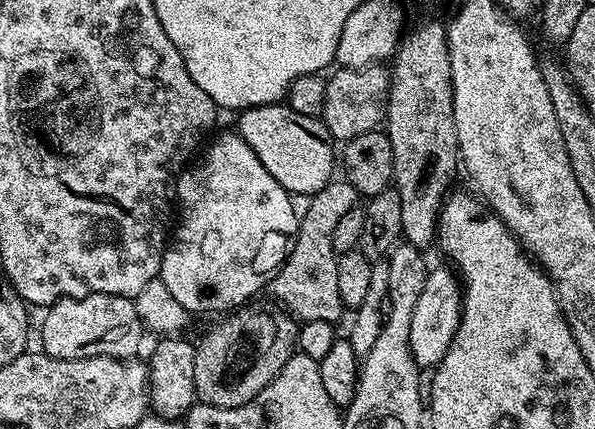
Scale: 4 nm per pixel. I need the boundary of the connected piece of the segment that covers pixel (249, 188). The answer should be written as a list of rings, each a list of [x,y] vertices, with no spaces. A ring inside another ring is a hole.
[[[222,135],[208,147],[202,167],[191,166],[178,177],[176,203],[182,206],[182,216],[179,219],[177,216],[172,238],[162,255],[160,278],[186,311],[229,313],[249,304],[253,300],[250,298],[261,287],[263,290],[285,263],[292,243],[289,238],[282,239],[282,235],[293,237],[298,234],[300,215],[297,210],[294,212],[295,200],[290,192],[280,186],[264,165],[260,165],[260,157],[252,153],[252,145],[248,145],[241,135]]]

